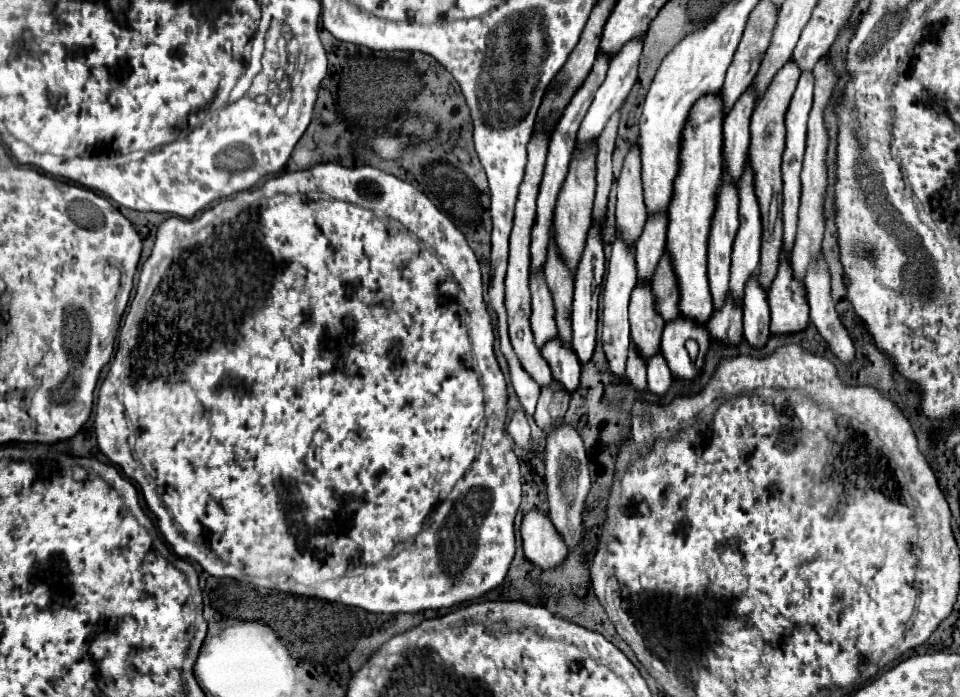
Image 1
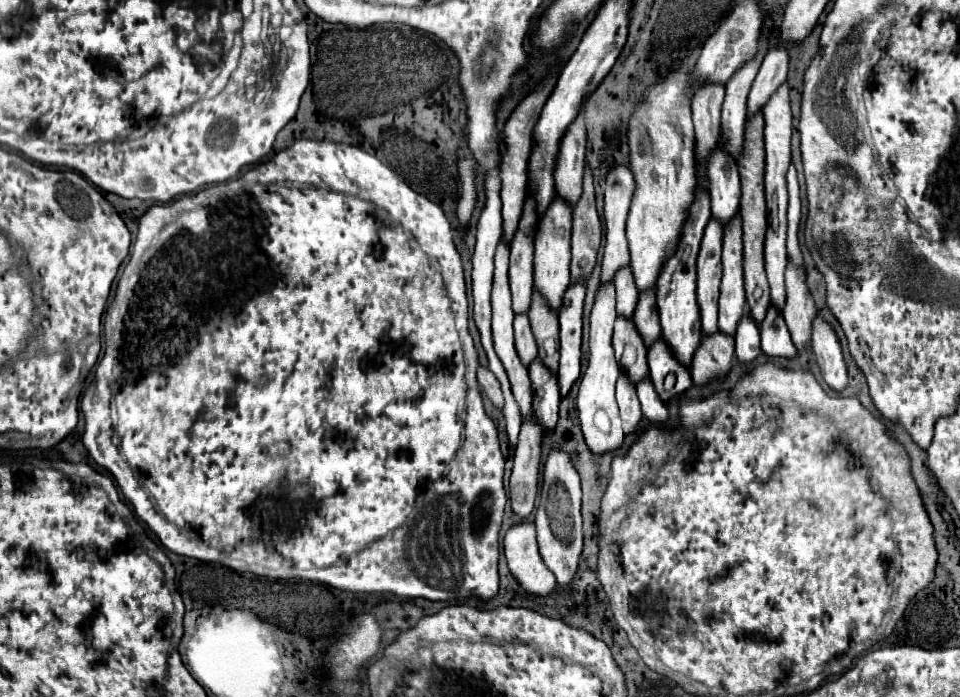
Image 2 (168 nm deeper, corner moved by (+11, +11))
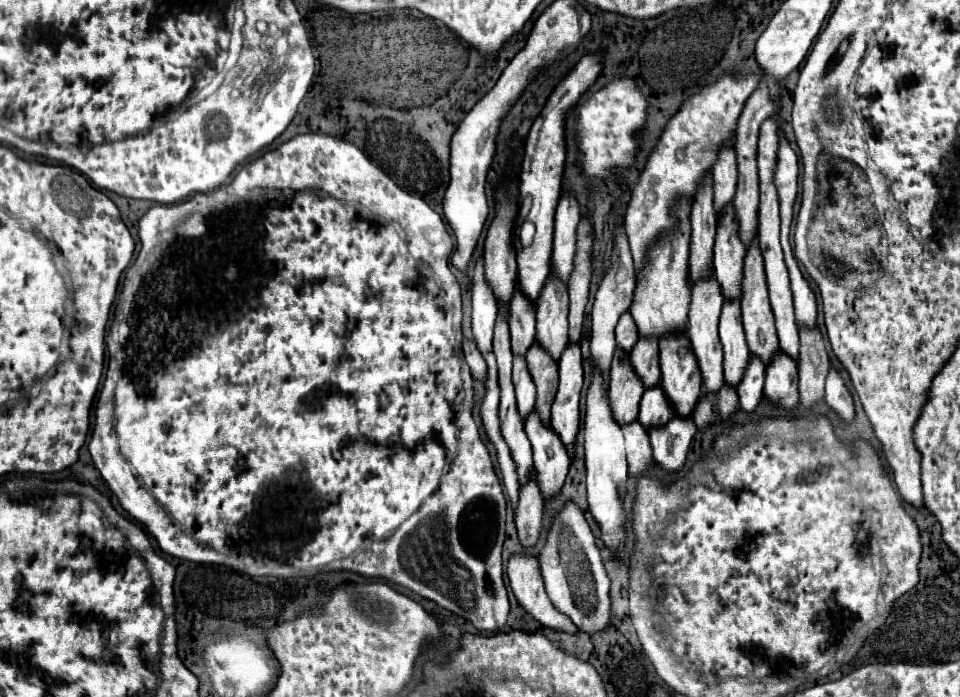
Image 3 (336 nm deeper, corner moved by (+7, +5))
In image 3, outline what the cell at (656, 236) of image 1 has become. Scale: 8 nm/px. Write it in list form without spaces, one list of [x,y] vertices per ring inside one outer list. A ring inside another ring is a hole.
[[[625,311],[617,323],[617,329],[615,329],[615,335],[617,335],[617,345],[623,347],[625,351],[631,351],[633,343],[637,343],[639,339],[639,333],[637,333],[637,325],[633,323],[633,317],[629,311]]]

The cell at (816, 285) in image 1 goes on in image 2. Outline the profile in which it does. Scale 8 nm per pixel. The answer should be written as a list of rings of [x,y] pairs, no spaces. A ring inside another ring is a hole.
[[[819,315],[813,321],[813,353],[825,383],[833,391],[841,393],[847,387],[847,367],[843,361],[841,345],[831,325],[825,323]]]

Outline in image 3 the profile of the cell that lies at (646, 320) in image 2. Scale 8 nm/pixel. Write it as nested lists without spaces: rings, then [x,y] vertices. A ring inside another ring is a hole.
[[[641,337],[631,349],[631,363],[645,387],[659,385],[659,341],[657,337]]]

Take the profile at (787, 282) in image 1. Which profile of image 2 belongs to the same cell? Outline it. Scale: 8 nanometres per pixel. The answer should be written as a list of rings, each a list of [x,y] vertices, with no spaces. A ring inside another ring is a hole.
[[[771,307],[767,311],[767,317],[763,319],[759,331],[761,331],[761,349],[767,357],[793,359],[797,355],[797,349],[791,341],[791,335],[783,321],[783,315],[777,309]]]

